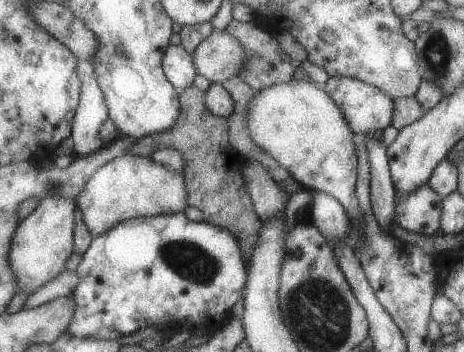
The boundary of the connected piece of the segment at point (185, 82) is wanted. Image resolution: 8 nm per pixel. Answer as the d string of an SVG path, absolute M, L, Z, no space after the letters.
M170 45L165 58L165 71L180 92L195 86L199 75L193 54L184 45Z

